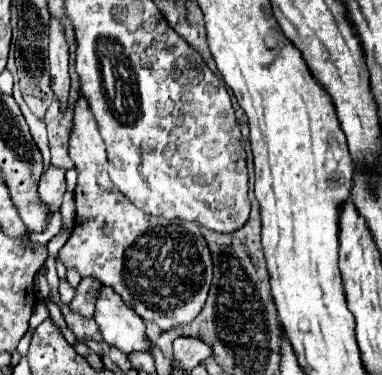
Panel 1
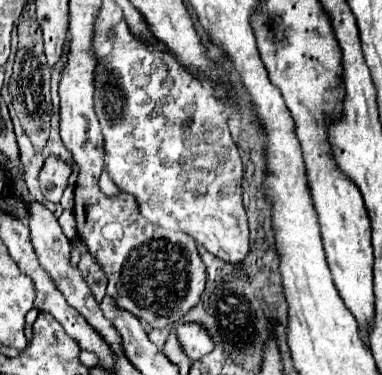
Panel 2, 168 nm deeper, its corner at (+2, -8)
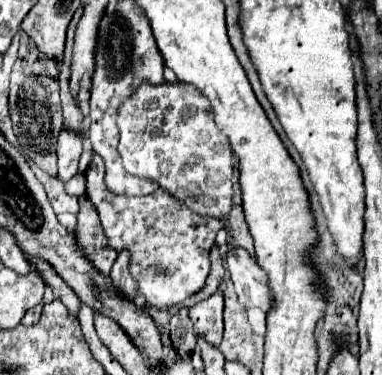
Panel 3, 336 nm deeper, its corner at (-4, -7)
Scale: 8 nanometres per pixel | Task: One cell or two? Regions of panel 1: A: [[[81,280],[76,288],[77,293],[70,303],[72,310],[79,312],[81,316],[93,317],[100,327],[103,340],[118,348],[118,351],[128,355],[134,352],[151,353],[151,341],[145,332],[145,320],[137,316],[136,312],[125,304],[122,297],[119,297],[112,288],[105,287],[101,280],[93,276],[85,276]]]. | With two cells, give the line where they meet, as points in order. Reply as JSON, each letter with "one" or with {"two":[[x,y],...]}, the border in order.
{"A":{"two":[[103,286],[97,291],[97,296],[94,300],[93,316]]}}

